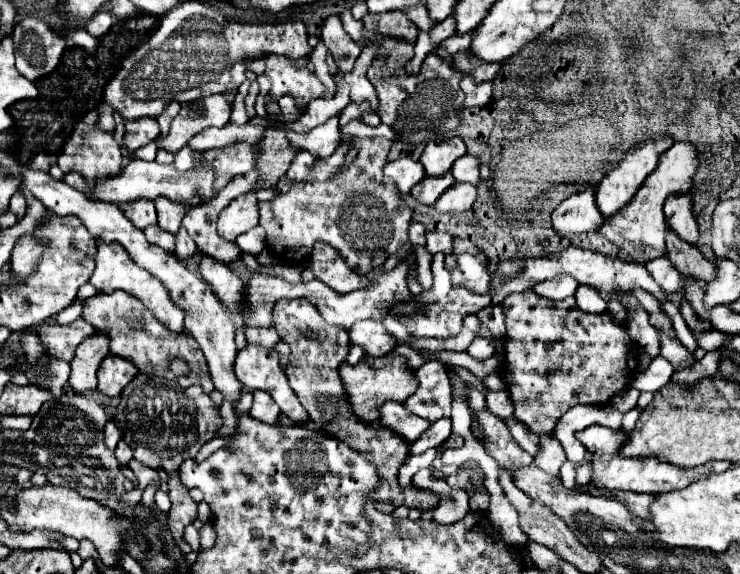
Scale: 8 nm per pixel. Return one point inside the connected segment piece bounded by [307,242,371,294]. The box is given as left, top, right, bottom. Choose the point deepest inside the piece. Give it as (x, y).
(326, 264)

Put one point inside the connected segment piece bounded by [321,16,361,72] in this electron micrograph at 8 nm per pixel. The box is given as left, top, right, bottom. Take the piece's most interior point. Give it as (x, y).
(345, 51)

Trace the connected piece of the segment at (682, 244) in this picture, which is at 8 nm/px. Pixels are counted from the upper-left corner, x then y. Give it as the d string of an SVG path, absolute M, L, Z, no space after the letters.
M671 228L667 230L667 246L665 246L665 256L673 262L673 266L689 278L699 278L703 282L711 282L715 276L717 268L711 264L699 250L697 246L691 246L689 242L681 240Z

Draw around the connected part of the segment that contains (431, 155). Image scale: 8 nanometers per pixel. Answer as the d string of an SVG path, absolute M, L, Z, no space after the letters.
M459 136L447 138L445 142L429 142L421 154L421 164L425 166L427 176L439 176L451 170L453 162L467 152L465 142Z

